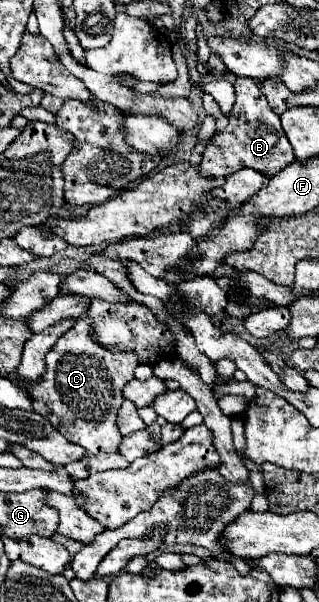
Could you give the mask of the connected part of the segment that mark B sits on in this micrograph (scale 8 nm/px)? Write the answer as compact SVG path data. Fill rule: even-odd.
M236 78L236 102L228 116L228 126L218 132L202 154L198 170L202 176L230 176L242 168L258 168L268 176L278 174L286 164L296 156L282 132L280 116L268 106L266 96L260 92L260 86L250 78Z

